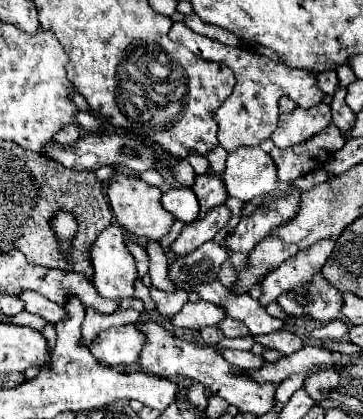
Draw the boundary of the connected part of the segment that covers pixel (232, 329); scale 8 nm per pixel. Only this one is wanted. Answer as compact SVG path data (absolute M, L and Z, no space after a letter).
M226 317L218 327L222 329L222 333L226 337L246 337L248 335L246 325L242 321L238 321L238 319L232 319L232 317Z

